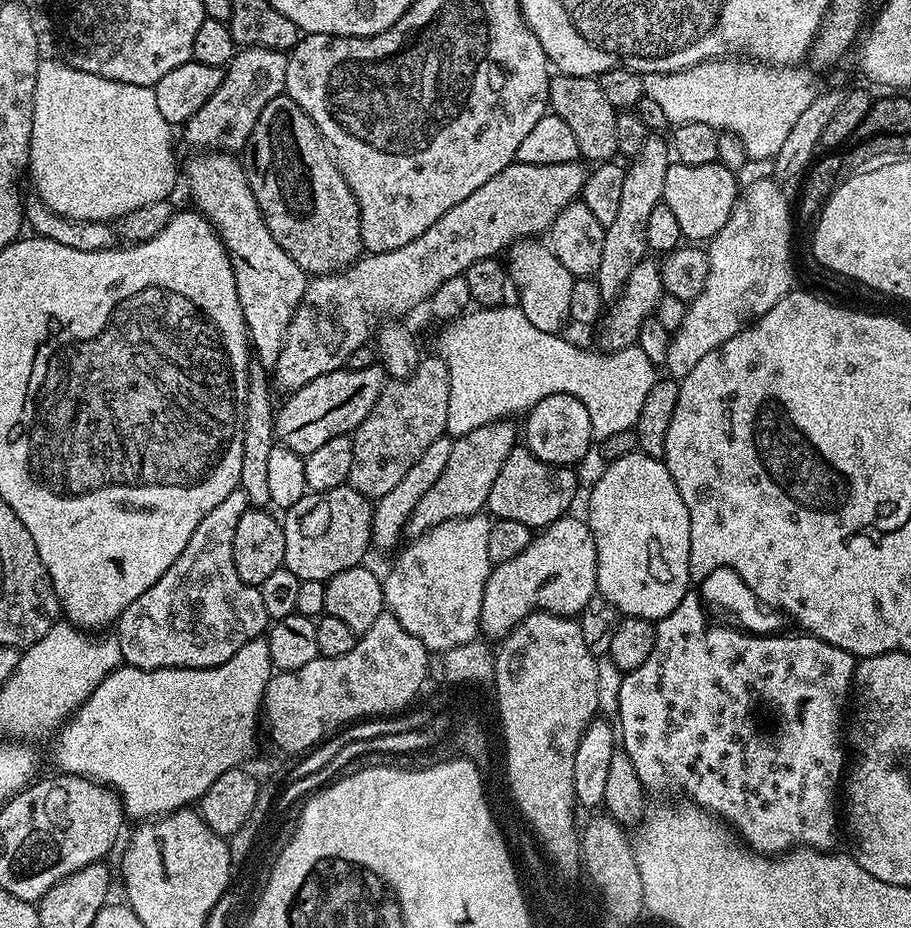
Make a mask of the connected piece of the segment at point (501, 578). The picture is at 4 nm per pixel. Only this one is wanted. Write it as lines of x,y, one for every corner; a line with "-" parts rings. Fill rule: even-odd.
572,515
559,516
553,524
533,535
530,546
526,546
522,554
510,558
510,562
502,562
493,567
488,575
486,590
482,594
480,632
483,635
496,636
495,638
509,636
514,626
521,624
531,612
552,612
556,616
579,617
583,608
597,595
598,550
594,546
594,534
587,519
580,517
579,520

